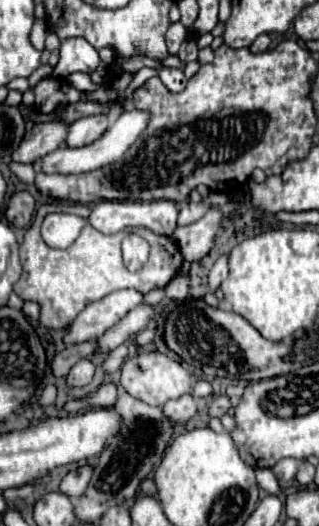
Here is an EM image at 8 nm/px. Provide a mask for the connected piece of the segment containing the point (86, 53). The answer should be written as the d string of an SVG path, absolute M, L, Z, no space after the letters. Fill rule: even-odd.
M70 37L60 45L60 61L54 67L54 77L66 79L70 73L94 73L100 65L98 51L82 37Z

